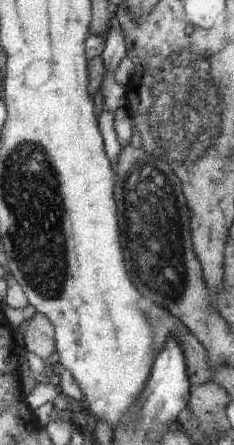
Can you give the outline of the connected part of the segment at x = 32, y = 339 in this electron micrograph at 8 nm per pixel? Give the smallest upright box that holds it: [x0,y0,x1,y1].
[24,312,56,360]

